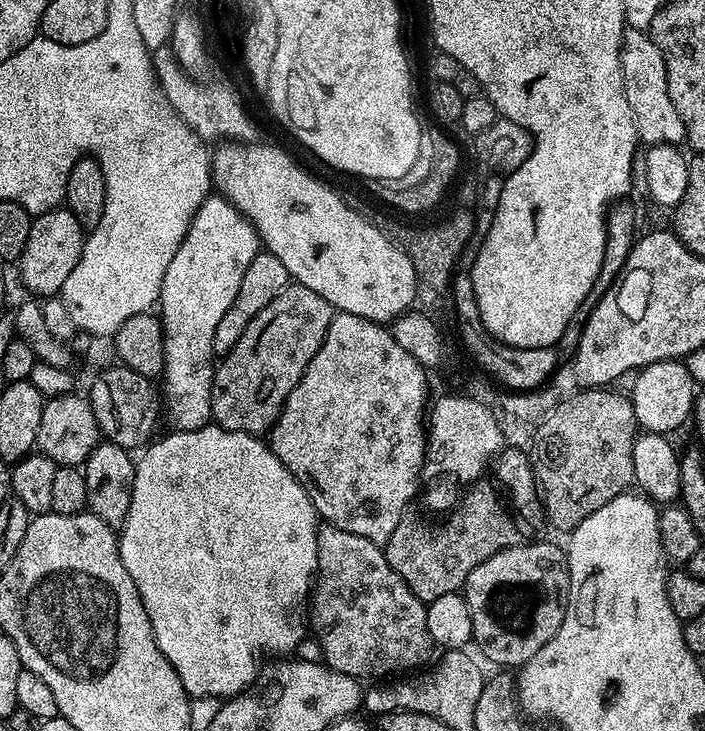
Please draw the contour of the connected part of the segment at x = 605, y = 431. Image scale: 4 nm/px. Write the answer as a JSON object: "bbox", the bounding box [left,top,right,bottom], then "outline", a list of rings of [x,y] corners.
{"bbox":[530,387,638,530],"outline":[[[611,387],[584,388],[576,390],[556,409],[549,411],[543,422],[537,426],[530,445],[530,463],[536,479],[536,486],[544,506],[547,523],[556,528],[571,530],[590,518],[594,510],[602,510],[606,502],[634,484],[634,442],[638,435],[635,406],[623,392],[615,392]]]}

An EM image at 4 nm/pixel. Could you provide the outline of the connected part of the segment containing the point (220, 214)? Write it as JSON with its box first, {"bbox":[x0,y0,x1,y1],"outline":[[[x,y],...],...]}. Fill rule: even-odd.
{"bbox":[158,194,262,432],"outline":[[[212,194],[209,195],[207,200],[200,203],[200,208],[197,209],[190,222],[188,233],[182,242],[182,246],[178,246],[178,254],[174,254],[174,259],[170,262],[170,266],[162,278],[162,290],[158,301],[158,315],[161,324],[164,326],[164,371],[162,373],[162,381],[164,380],[164,392],[168,395],[168,420],[172,423],[171,427],[177,432],[205,428],[212,420],[212,373],[214,371],[212,347],[216,341],[218,322],[222,322],[222,314],[226,314],[226,310],[230,310],[230,306],[234,306],[234,298],[238,298],[238,286],[242,286],[242,274],[246,274],[246,266],[250,266],[250,262],[254,262],[254,258],[261,251],[262,241],[260,235],[256,232],[255,226],[223,196]]]}

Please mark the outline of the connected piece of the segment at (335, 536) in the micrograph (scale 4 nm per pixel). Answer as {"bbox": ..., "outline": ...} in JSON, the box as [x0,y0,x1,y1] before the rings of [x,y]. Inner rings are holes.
{"bbox":[310,523,434,678],"outline":[[[321,523],[316,529],[316,537],[318,562],[314,587],[310,592],[310,632],[313,637],[316,635],[316,640],[324,651],[323,663],[335,672],[357,678],[388,678],[393,674],[404,674],[409,670],[419,669],[424,664],[423,660],[434,652],[430,630],[426,630],[426,604],[415,596],[410,586],[406,586],[404,579],[390,566],[390,562],[384,557],[383,547],[358,534],[350,534],[350,530],[336,528],[333,524]]]}

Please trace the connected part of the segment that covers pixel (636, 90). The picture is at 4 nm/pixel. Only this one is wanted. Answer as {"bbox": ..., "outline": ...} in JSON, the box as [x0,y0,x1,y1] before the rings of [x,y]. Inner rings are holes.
{"bbox":[620,27,685,145],"outline":[[[625,27],[624,37],[620,43],[620,65],[624,75],[626,98],[630,102],[630,110],[636,118],[636,135],[645,145],[685,143],[682,118],[678,118],[678,110],[674,110],[674,102],[670,102],[670,90],[666,78],[666,62],[662,58],[662,50],[658,50],[647,31]]]}

